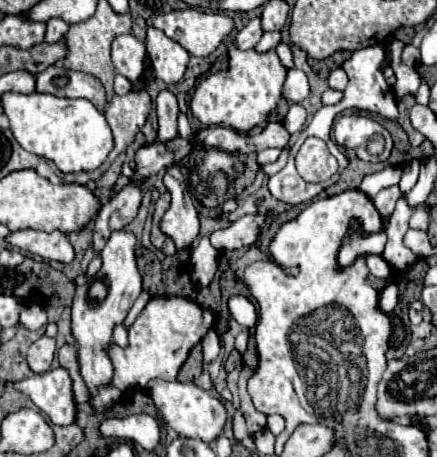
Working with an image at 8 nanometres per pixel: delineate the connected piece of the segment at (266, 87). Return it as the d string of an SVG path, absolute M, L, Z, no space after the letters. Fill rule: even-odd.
M230 45L228 55L230 55L228 71L208 75L198 83L190 99L190 111L206 127L228 125L240 133L246 133L256 125L264 123L270 111L278 105L282 97L282 85L286 79L286 67L280 63L276 51L260 55L254 49L238 51L234 45Z

